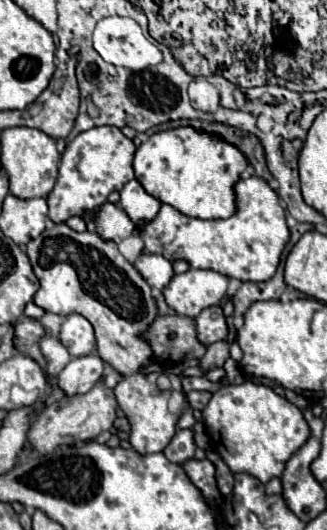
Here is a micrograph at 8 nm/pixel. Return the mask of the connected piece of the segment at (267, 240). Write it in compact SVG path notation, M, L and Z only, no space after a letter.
M260 177L240 179L234 185L234 193L236 213L228 219L194 219L164 203L158 215L140 227L138 235L144 241L144 253L160 253L170 263L182 259L194 269L212 269L240 281L268 281L276 273L282 249L290 237L286 211L276 191Z

